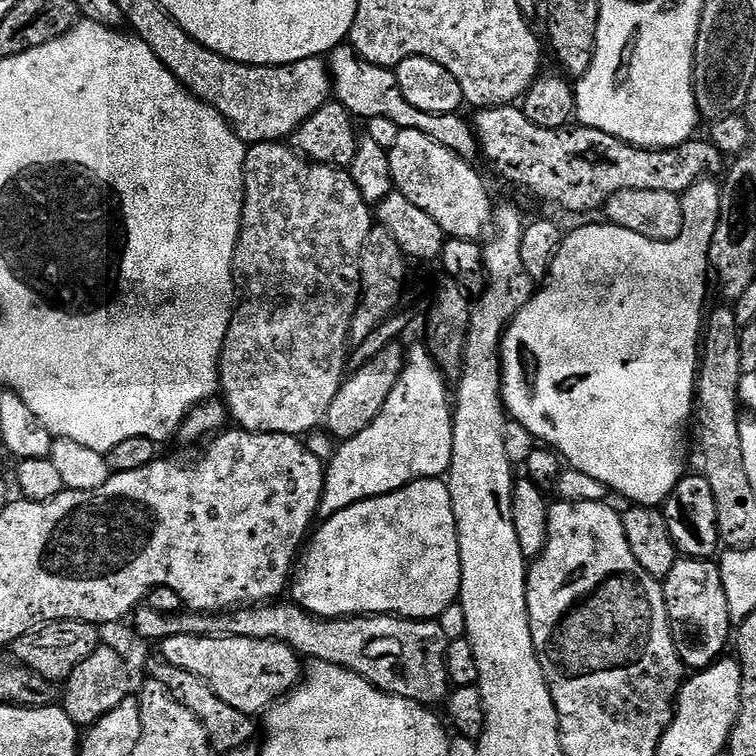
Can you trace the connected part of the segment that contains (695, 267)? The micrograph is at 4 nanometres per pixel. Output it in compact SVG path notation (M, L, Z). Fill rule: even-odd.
M705 178L698 185L698 193L700 192L700 220L693 222L685 222L682 230L678 234L678 238L673 240L651 240L650 238L642 238L642 234L634 234L634 230L622 230L622 226L617 224L609 224L601 222L601 224L584 224L581 228L576 228L573 232L569 231L564 237L562 246L558 250L558 254L554 258L552 268L548 272L548 279L543 281L544 288L535 293L529 300L525 308L518 313L504 331L504 336L500 340L500 377L502 378L502 394L504 395L504 406L507 415L511 419L517 420L522 426L526 426L526 430L530 430L530 434L537 441L543 442L547 447L560 453L561 457L566 461L567 467L582 470L582 474L590 474L590 478L598 478L598 482L602 482L613 493L621 492L632 504L647 504L649 506L663 505L664 500L674 490L674 486L678 486L680 479L686 475L684 463L688 460L688 444L684 441L684 431L687 430L687 420L690 421L694 416L694 401L696 398L696 378L698 375L698 361L702 351L702 329L706 324L706 307L704 303L708 300L708 276L710 280L710 269L708 267L708 251L710 250L710 242L714 238L714 230L720 221L720 198L722 195L721 185L716 185L717 181L712 178Z

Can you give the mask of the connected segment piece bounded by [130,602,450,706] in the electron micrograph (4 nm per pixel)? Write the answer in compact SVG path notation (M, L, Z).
M284 602L236 606L219 614L184 610L175 615L141 606L136 609L130 623L142 639L153 642L174 634L277 640L290 645L309 661L321 660L349 668L378 690L391 692L394 696L417 700L425 706L443 705L447 701L450 695L446 674L449 638L436 620L408 620L404 616L338 616L334 620L326 620L311 616L294 602L280 603Z

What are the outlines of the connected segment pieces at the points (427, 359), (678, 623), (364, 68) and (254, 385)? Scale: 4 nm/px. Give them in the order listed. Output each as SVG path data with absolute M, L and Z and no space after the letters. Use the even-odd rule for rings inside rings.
M423 343L416 344L407 349L404 357L404 369L398 378L398 386L390 390L390 398L386 398L386 406L354 438L343 441L339 445L336 457L326 464L324 473L324 493L320 499L319 515L327 518L346 510L357 504L359 500L369 500L375 496L385 496L405 488L416 480L440 478L445 475L452 461L452 413L453 405L450 403L450 392L446 389L444 375L440 373L440 367L434 362L427 347Z
M687 558L677 559L674 570L662 581L664 589L664 601L668 611L668 621L672 627L674 646L678 650L681 662L685 669L699 670L708 668L725 655L724 647L729 647L730 633L733 631L734 622L728 613L726 606L726 590L722 586L722 574L719 563L712 560L689 560Z
M345 42L330 53L330 71L332 73L332 90L335 99L353 117L367 122L374 118L390 118L399 128L418 130L434 142L446 146L454 154L458 154L464 160L475 161L478 156L478 141L476 130L471 123L463 120L463 115L455 112L447 114L430 114L426 110L418 110L418 106L410 106L398 86L398 78L391 68L383 68L372 64L368 60L361 60L356 55L351 43ZM361 116L361 117L360 117Z
M265 142L254 144L248 148L244 163L244 209L238 234L238 246L234 250L232 273L236 279L236 287L242 297L238 311L232 315L230 330L226 334L226 342L220 355L219 391L227 407L228 415L245 432L273 432L287 436L303 437L304 432L325 423L330 402L338 394L341 384L346 379L344 363L348 360L350 349L350 326L362 299L360 286L360 255L362 246L374 227L374 212L358 194L358 186L354 186L351 175L343 168L332 168L328 164L313 164L295 148L284 142Z

